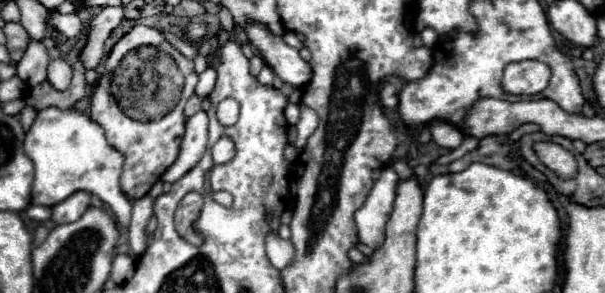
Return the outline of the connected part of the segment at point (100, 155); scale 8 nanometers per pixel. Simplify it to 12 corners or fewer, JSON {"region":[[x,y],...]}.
{"region":[[76,108],[40,110],[26,132],[32,204],[96,194],[120,228],[124,154]]}

